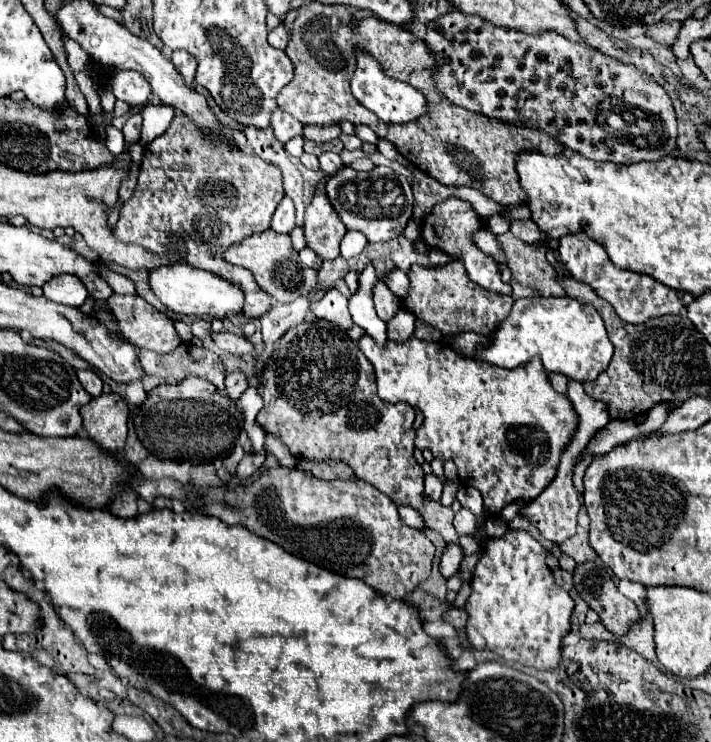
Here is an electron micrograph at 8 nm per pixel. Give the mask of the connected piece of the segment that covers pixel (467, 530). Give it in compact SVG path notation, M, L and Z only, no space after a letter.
M462 508L462 510L456 514L456 518L454 518L454 528L456 528L456 532L458 532L460 536L464 536L464 534L476 536L476 532L478 532L478 518L476 518L470 510Z

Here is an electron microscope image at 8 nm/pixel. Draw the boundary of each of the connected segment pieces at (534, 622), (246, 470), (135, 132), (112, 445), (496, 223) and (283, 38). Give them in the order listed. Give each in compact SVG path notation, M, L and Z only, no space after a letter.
M506 530L502 538L486 538L480 544L482 556L476 562L472 574L472 590L466 600L464 610L468 612L466 638L470 648L488 650L502 656L506 662L516 662L522 666L532 666L538 670L554 670L562 656L562 638L570 632L574 600L568 592L556 586L552 570L546 564L548 550L532 538L526 530Z
M260 452L260 454L246 454L242 458L242 462L238 464L238 468L236 468L236 476L242 478L242 480L248 480L254 472L258 472L258 468L264 462L264 458L266 458L264 452Z
M140 114L130 116L130 120L122 128L128 142L138 142L140 140L140 126L142 126L142 116Z
M102 394L92 398L80 410L86 436L100 444L106 452L120 452L128 432L128 406L116 394Z
M494 215L488 221L488 228L495 235L503 234L509 230L510 221L501 215Z
M282 26L274 28L270 34L268 34L268 42L274 46L274 48L284 48L286 42L288 42L288 34L284 32Z

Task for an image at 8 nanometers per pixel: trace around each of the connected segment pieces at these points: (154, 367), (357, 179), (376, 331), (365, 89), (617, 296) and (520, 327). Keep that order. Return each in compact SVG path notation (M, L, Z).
M180 344L174 352L162 356L150 350L138 350L138 362L144 374L164 378L166 382L180 382L188 376L198 376L214 384L218 390L224 390L226 370L220 358L206 348Z
M376 166L372 172L342 168L326 184L324 192L348 230L362 232L368 242L382 242L402 234L404 224L412 216L412 188L408 180L388 166Z
M366 266L364 272L360 274L360 290L356 294L352 294L350 298L350 314L354 324L358 324L360 328L364 328L374 340L380 340L380 344L384 344L386 340L386 322L382 322L374 310L374 302L372 302L372 286L376 282L376 272L374 266Z
M356 50L356 60L358 60L358 66L356 66L356 72L354 72L352 82L350 82L352 94L354 94L354 98L364 108L368 108L370 112L374 112L382 122L388 122L388 124L404 124L404 122L416 120L418 116L422 116L426 112L426 100L424 100L424 96L420 96L420 92L414 90L410 84L406 84L406 88L402 88L398 84L388 82L382 74L376 72L376 70L382 70L380 64L376 64L364 52L358 52Z
M584 234L562 236L558 252L560 252L560 260L566 266L566 270L570 272L570 276L578 282L592 286L600 298L604 298L606 302L610 302L614 306L616 314L624 322L640 324L650 318L658 318L658 316L666 316L666 314L680 314L680 310L684 308L682 292L676 292L674 288L666 288L658 280L652 280L652 276L640 276L636 272L616 268L608 260L608 254L604 252L604 248L600 244L596 244L594 240L588 240L588 236L584 236Z
M568 296L562 298L522 298L514 302L510 316L496 326L488 344L478 344L474 360L488 362L500 368L516 368L540 354L546 372L558 372L578 382L596 380L612 358L612 344L608 340L600 314L590 304L580 304Z

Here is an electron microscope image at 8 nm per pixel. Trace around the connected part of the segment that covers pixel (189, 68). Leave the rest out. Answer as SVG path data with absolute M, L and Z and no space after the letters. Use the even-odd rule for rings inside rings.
M176 50L172 54L172 64L178 70L178 74L184 78L188 88L194 88L194 72L196 72L196 60L192 60L192 56L188 56L188 52L180 52Z

